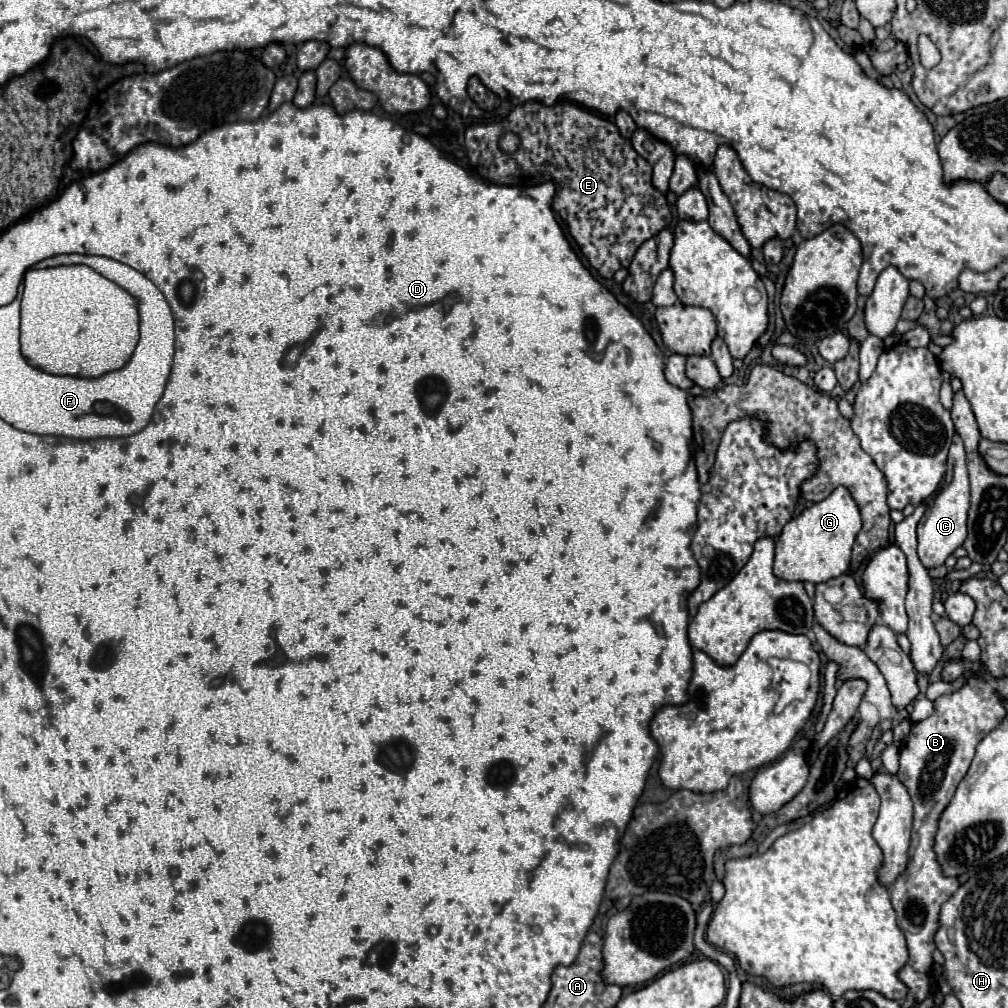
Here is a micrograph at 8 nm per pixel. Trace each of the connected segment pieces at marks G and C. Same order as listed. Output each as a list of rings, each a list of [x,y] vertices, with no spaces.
[[[844,486],[834,488],[826,500],[802,510],[782,528],[776,540],[774,574],[782,580],[808,580],[814,584],[842,576],[850,566],[852,544],[860,528],[862,520],[854,498]]]
[[[954,434],[950,454],[948,454],[948,470],[940,490],[934,496],[934,502],[922,516],[918,524],[918,558],[930,570],[942,566],[944,560],[964,544],[966,540],[966,514],[970,508],[970,482],[968,482],[968,468],[966,468],[966,452],[962,438]]]

